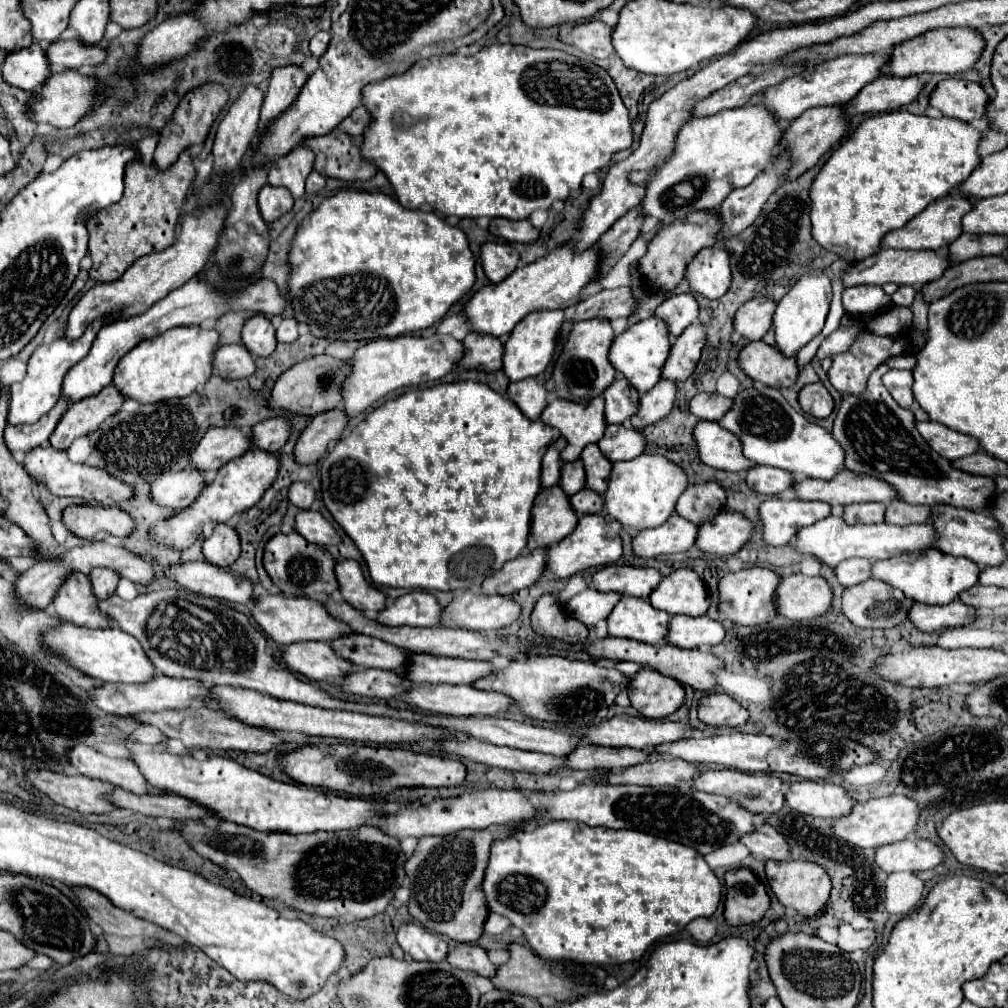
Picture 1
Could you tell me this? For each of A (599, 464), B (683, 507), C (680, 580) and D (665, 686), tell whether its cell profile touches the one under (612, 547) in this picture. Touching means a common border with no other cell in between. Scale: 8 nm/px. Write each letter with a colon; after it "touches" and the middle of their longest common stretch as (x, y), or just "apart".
A: apart
B: apart
C: apart
D: apart

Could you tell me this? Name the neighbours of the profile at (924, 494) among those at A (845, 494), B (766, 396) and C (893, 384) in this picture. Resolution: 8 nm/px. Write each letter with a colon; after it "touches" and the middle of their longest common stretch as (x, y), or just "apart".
A: touches (876, 476)
B: touches (842, 447)
C: touches (891, 394)

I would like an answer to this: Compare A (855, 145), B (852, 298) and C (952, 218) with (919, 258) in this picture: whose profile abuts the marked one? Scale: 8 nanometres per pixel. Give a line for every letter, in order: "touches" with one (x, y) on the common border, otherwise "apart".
A: touches (867, 257)
B: touches (864, 284)
C: touches (914, 249)

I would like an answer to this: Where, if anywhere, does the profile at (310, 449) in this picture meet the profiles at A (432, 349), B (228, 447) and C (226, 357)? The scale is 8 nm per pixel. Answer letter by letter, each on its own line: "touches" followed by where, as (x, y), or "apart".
A: touches (347, 413)
B: apart
C: apart

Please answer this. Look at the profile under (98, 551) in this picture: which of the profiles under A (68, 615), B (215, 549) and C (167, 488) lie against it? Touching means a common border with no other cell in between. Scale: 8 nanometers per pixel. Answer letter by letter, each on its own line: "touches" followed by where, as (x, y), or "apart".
A: touches (59, 589)
B: apart
C: apart

